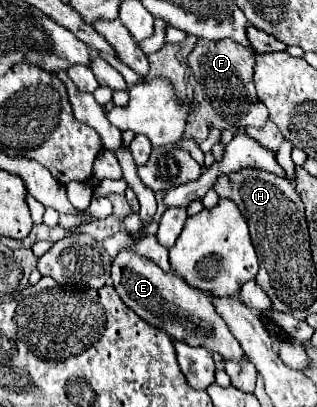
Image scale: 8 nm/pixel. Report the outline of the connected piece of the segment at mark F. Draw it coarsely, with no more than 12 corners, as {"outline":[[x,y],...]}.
{"outline":[[198,40],[188,64],[234,128],[262,128],[254,56],[232,40]]}

